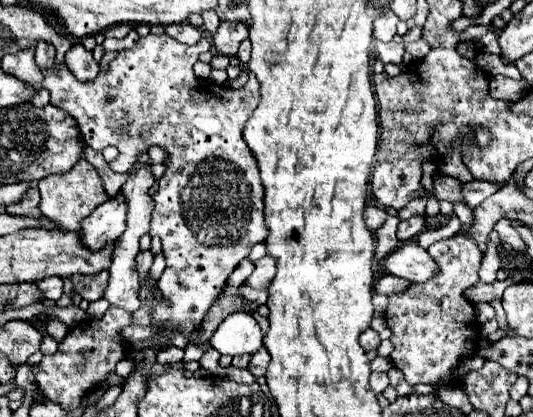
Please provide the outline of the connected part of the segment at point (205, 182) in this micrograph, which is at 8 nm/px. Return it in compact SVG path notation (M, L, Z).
M148 34L133 47L118 52L110 64L110 72L100 72L90 84L76 82L66 66L52 66L44 72L42 84L38 84L52 94L50 104L66 110L78 120L80 132L89 146L94 150L102 150L104 146L115 146L120 150L117 158L109 163L114 172L128 172L132 164L136 164L136 156L152 144L168 150L166 172L160 178L160 192L154 195L155 209L149 231L150 236L162 240L162 254L166 258L166 268L154 286L162 300L152 298L152 324L162 328L146 342L172 344L178 334L190 334L202 322L218 294L226 288L238 262L250 254L254 244L264 242L268 234L264 222L264 186L256 158L242 136L248 116L260 104L260 84L252 72L248 72L248 84L242 90L200 82L194 76L192 66L198 62L200 52L206 50L210 50L206 36L202 36L198 44L188 46L168 34Z

